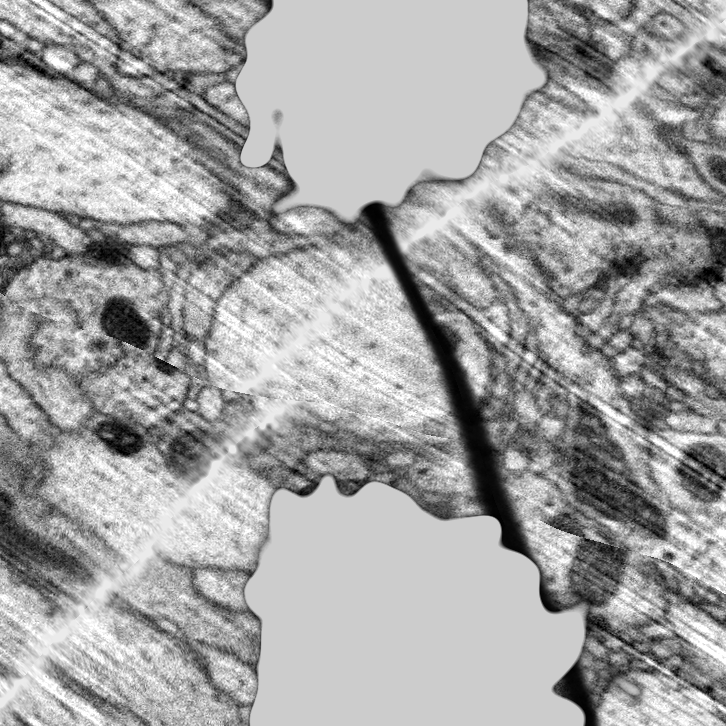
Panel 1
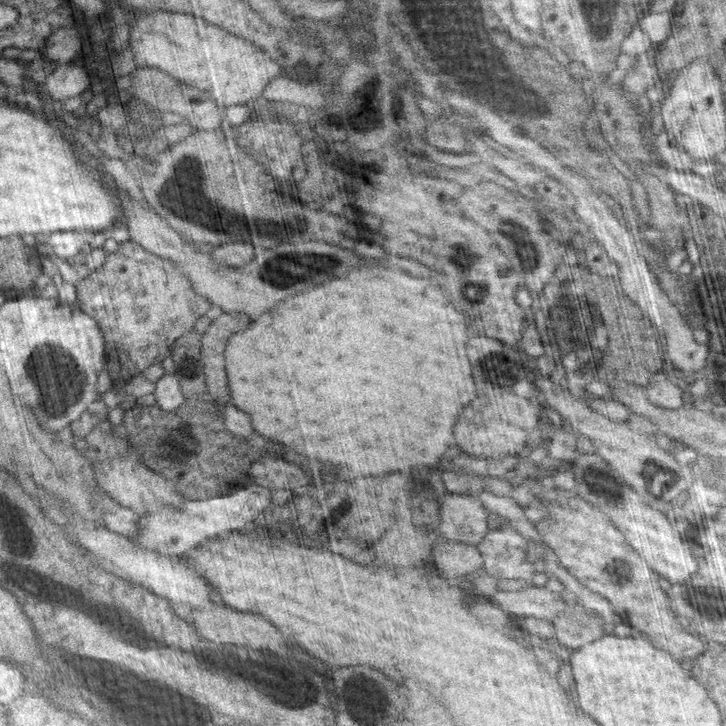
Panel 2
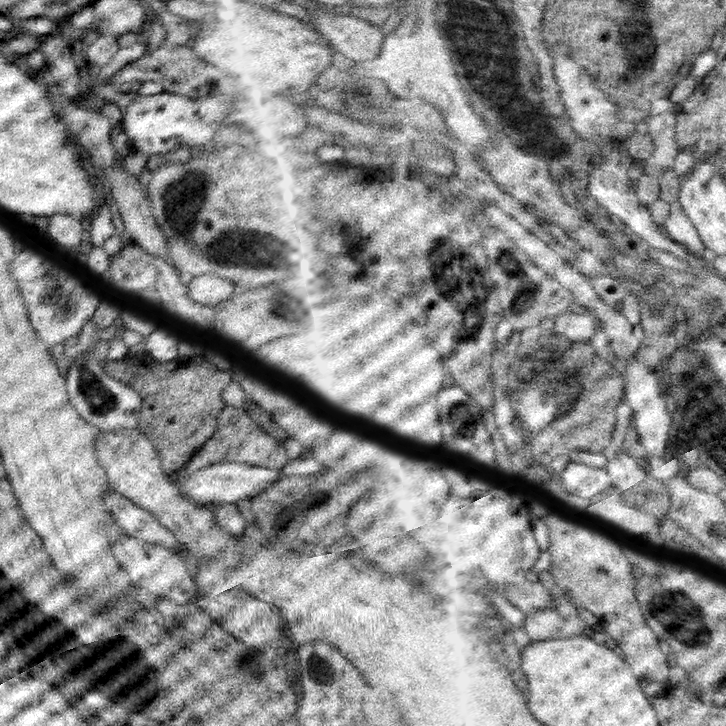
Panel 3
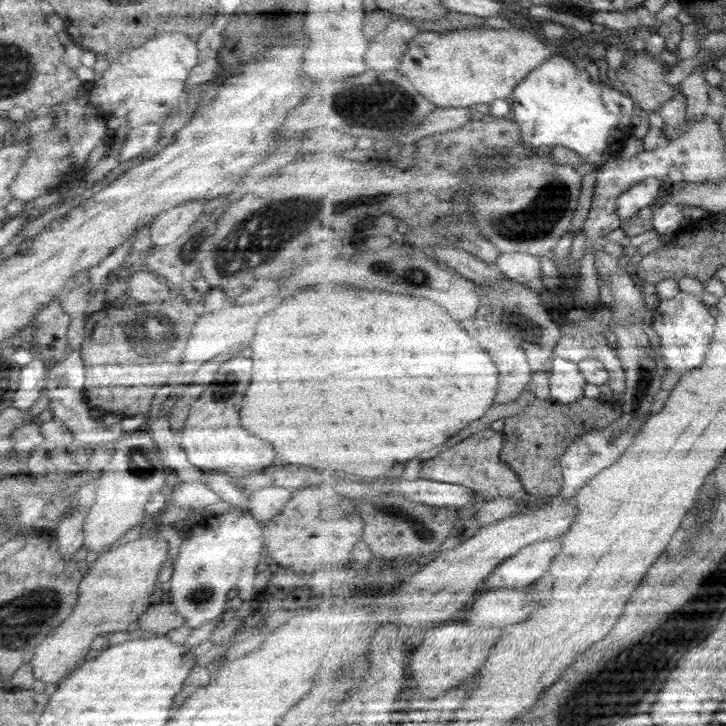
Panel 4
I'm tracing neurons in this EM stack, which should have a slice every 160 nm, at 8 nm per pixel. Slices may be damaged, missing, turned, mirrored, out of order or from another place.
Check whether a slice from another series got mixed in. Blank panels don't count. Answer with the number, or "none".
none

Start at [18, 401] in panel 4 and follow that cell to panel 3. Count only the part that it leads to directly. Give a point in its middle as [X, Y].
[654, 424]

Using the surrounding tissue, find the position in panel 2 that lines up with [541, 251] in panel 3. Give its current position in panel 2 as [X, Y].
[543, 204]

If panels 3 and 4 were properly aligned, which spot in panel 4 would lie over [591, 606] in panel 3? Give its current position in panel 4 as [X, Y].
[120, 615]

